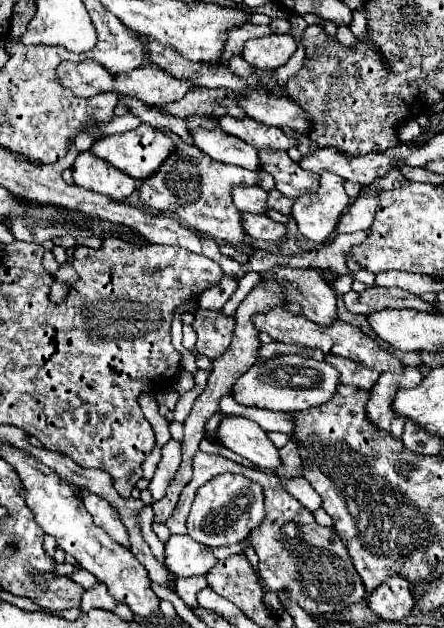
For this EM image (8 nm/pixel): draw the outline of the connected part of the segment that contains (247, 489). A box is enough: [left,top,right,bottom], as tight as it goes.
[186,473,264,547]

